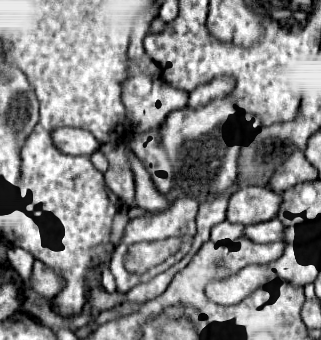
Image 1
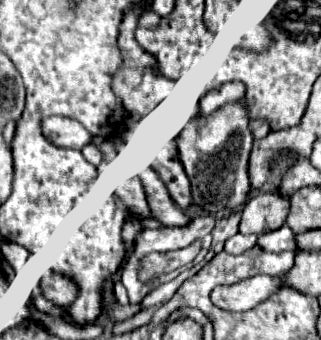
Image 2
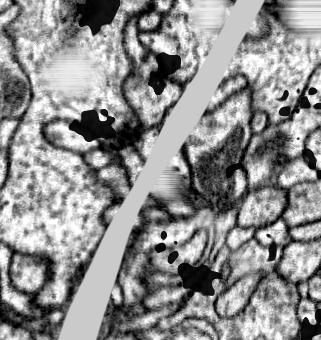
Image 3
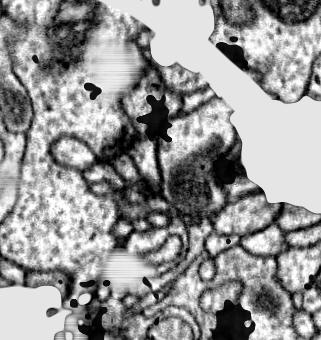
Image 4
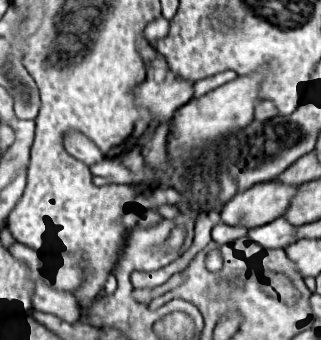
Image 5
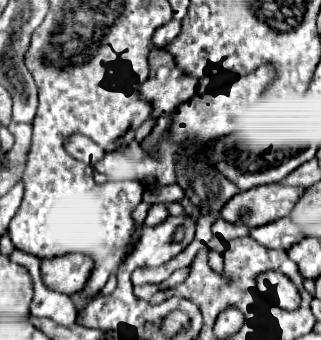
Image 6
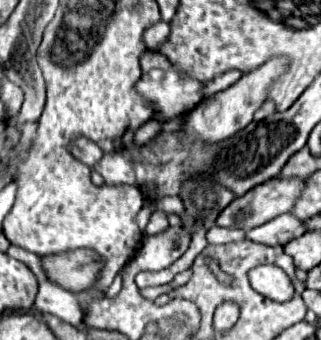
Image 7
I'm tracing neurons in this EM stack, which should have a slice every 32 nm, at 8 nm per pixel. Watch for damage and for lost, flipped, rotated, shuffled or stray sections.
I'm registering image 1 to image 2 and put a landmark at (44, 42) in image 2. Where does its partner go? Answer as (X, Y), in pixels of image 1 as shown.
(58, 55)

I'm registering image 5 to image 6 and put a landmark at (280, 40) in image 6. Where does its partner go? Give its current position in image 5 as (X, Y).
(284, 36)

